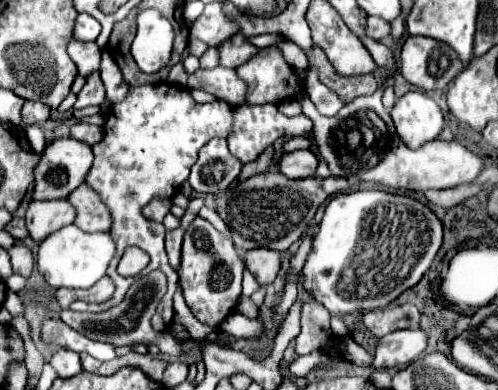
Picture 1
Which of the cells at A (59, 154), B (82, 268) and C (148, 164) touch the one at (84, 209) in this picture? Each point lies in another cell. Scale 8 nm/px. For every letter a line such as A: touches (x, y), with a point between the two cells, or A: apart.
A: touches (74, 190)
B: touches (88, 231)
C: touches (101, 202)

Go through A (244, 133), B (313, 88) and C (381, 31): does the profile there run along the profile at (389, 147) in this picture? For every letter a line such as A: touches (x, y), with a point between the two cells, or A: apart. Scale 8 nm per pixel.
A: touches (311, 120)
B: touches (318, 110)
C: apart

